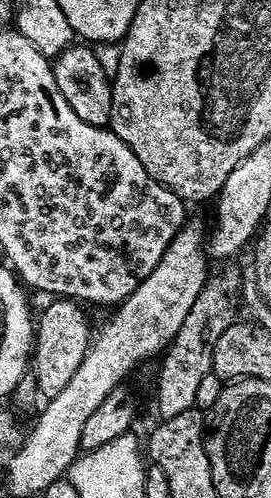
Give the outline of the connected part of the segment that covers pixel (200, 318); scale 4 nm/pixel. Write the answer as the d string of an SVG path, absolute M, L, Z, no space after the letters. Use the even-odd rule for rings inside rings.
M228 270L217 278L216 275L209 277L204 283L202 292L198 292L198 300L194 300L194 308L186 312L186 320L182 320L182 328L178 328L176 337L172 339L159 359L161 362L160 371L156 374L156 410L160 413L161 419L179 416L182 412L195 407L199 384L206 375L212 373L214 343L237 317L236 302L241 290L241 275Z

